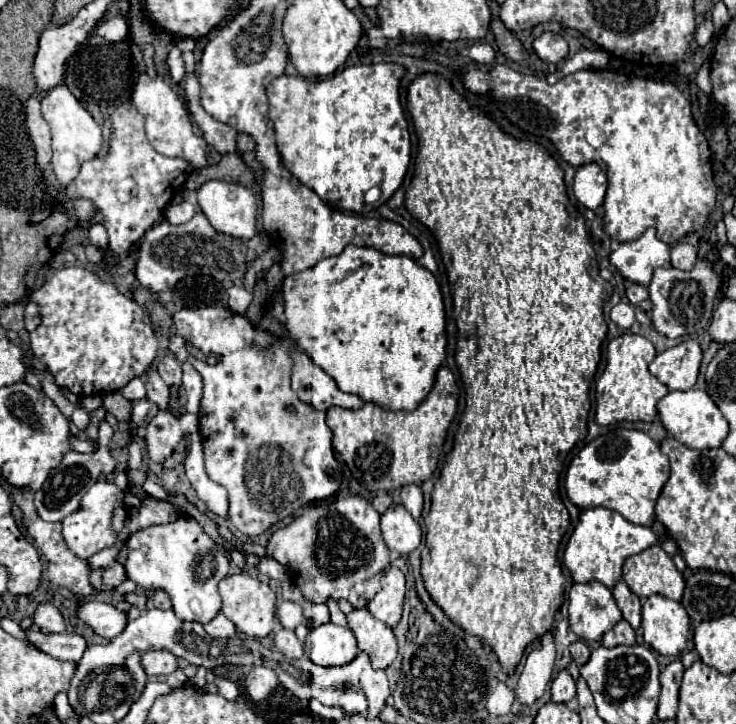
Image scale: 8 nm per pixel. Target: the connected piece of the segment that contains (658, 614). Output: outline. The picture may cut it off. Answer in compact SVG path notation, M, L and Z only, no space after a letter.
M651 595L643 601L643 639L661 655L679 655L687 647L689 615L679 601Z

